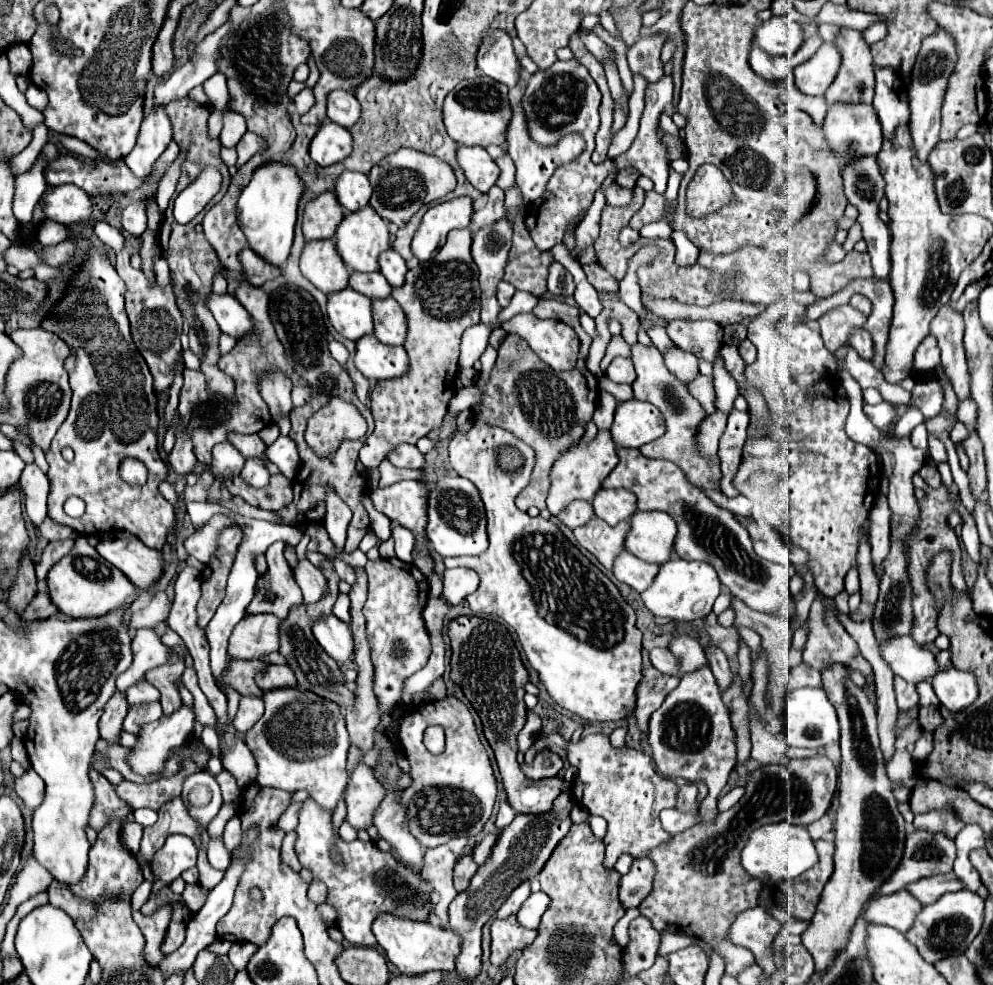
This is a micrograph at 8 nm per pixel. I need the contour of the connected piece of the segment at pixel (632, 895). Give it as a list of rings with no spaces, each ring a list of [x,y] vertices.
[[[637,858],[631,870],[621,876],[619,900],[623,908],[637,908],[651,892],[655,876],[655,864],[649,858]]]

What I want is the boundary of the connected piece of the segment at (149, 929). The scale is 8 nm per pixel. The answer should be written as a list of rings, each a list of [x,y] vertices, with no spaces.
[[[169,906],[155,910],[151,916],[143,916],[141,912],[133,912],[133,920],[145,936],[143,958],[149,964],[155,964],[155,962],[159,962],[159,958],[163,958],[161,944],[163,944],[163,934],[167,932],[167,926],[169,926],[169,916],[171,916]]]

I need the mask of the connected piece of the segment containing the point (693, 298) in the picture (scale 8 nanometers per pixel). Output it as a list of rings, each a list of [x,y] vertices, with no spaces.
[[[657,240],[657,248],[659,248],[659,254],[645,266],[641,266],[637,270],[637,276],[639,276],[639,284],[645,292],[649,294],[657,294],[659,298],[675,298],[679,302],[687,302],[687,304],[697,304],[697,306],[709,306],[713,302],[719,302],[719,300],[725,300],[725,298],[731,298],[729,294],[721,294],[719,298],[715,298],[713,294],[707,294],[705,290],[705,282],[707,278],[711,278],[711,270],[695,264],[695,266],[689,266],[689,268],[679,268],[673,260],[675,256],[675,244],[671,240]]]

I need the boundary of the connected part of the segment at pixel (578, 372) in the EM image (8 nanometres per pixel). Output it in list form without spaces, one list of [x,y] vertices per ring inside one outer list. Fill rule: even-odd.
[[[541,300],[533,313],[539,319],[553,318],[575,328],[581,340],[581,356],[575,370],[571,372],[551,370],[545,362],[539,360],[535,352],[531,352],[531,348],[523,338],[511,334],[499,348],[499,356],[493,366],[489,384],[483,388],[483,402],[475,408],[475,418],[483,418],[485,422],[493,422],[495,426],[513,432],[519,440],[523,440],[535,450],[535,468],[531,472],[531,480],[515,498],[515,504],[521,510],[527,510],[529,506],[537,506],[539,510],[545,508],[553,462],[565,450],[575,446],[575,442],[581,440],[587,422],[593,418],[595,400],[599,396],[599,382],[585,366],[591,338],[579,324],[579,308],[559,300]]]

